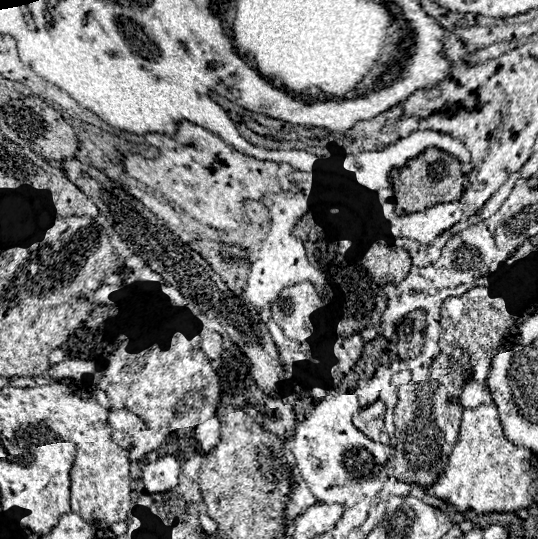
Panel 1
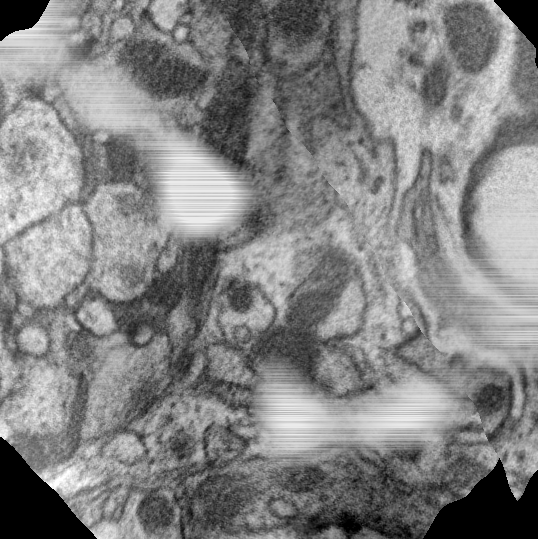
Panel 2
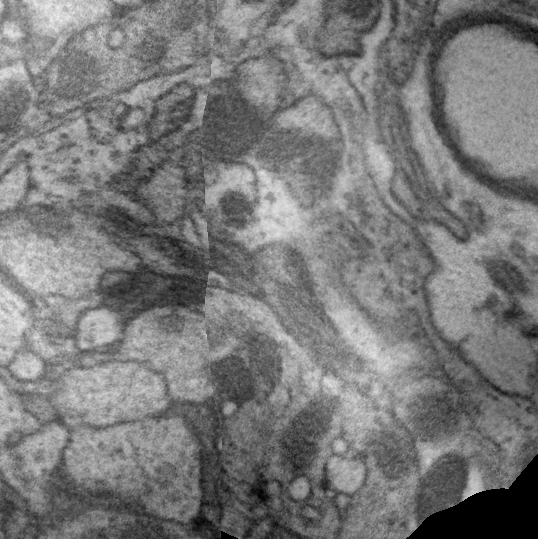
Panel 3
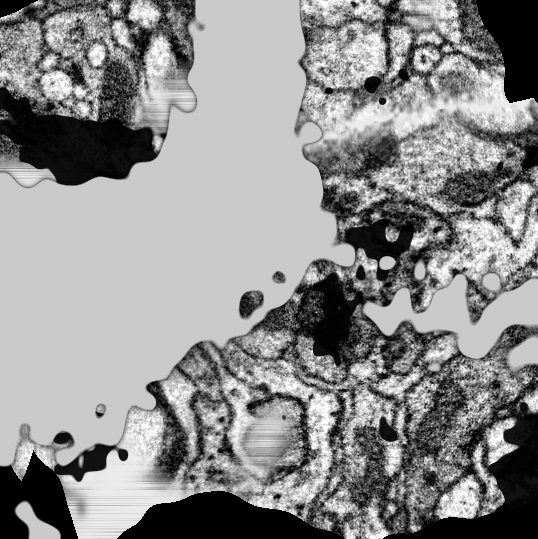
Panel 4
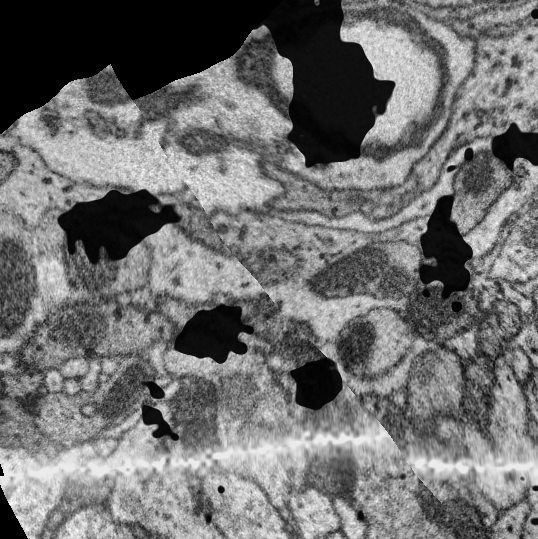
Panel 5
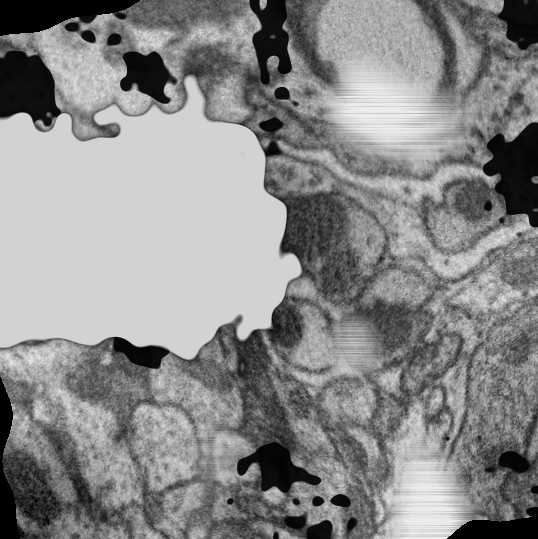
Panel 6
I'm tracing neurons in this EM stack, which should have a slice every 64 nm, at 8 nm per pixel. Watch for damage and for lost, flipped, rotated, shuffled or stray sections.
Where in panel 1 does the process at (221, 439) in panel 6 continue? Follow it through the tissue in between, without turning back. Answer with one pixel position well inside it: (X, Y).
(160, 474)

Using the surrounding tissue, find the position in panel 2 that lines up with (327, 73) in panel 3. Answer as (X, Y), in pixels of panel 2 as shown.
(383, 334)

